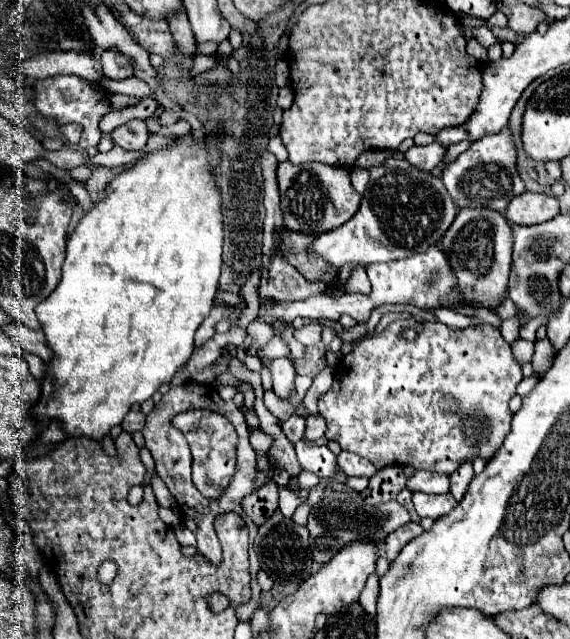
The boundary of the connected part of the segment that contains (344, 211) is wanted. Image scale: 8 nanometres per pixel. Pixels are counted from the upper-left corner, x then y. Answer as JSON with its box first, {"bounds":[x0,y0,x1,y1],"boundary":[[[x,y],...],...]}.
{"bounds":[277,161,361,235],"boundary":[[[289,161],[279,163],[277,183],[281,195],[283,225],[287,231],[303,235],[321,235],[347,223],[359,209],[361,195],[357,195],[349,181],[349,171],[343,167],[331,167],[325,163],[291,165]]]}

